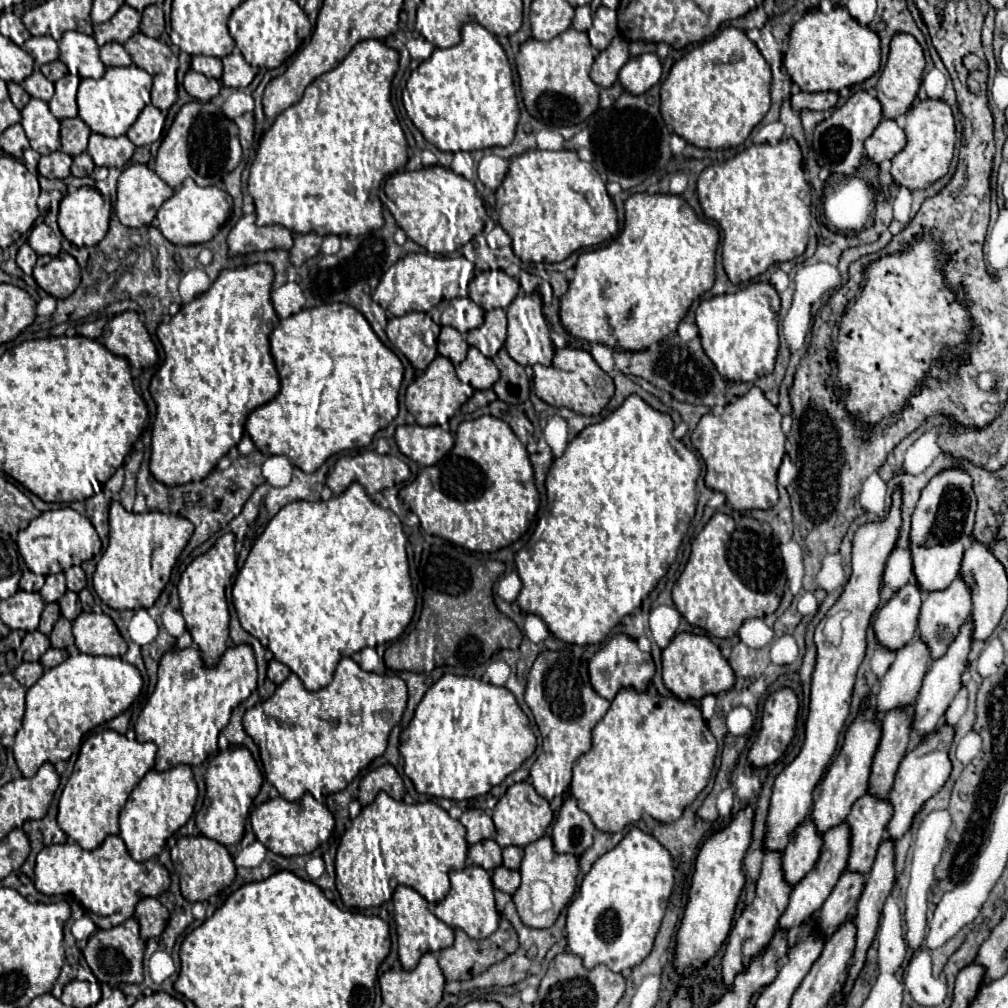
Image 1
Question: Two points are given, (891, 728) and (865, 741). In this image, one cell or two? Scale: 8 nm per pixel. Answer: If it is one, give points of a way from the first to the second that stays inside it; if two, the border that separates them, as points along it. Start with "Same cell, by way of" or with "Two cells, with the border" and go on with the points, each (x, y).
Two cells, with the border (868, 793), (868, 780), (870, 777), (873, 757), (876, 753), (877, 745), (880, 743), (882, 718)

